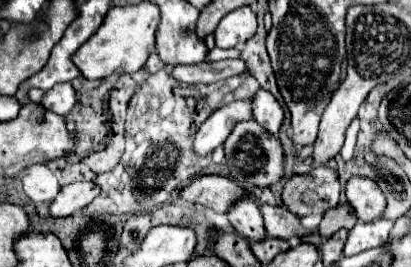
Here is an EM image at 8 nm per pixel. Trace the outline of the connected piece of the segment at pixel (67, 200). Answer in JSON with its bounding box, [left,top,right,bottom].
[50,181,100,217]

